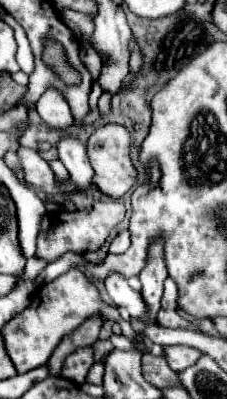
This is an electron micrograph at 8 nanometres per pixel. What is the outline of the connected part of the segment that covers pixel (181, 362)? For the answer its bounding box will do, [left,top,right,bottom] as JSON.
[164,346,202,372]

